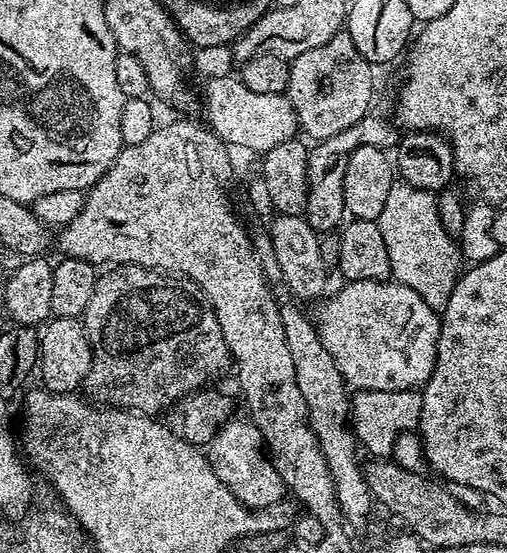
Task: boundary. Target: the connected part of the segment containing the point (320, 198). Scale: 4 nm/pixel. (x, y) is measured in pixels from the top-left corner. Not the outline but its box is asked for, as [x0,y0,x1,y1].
[303,113,401,233]

